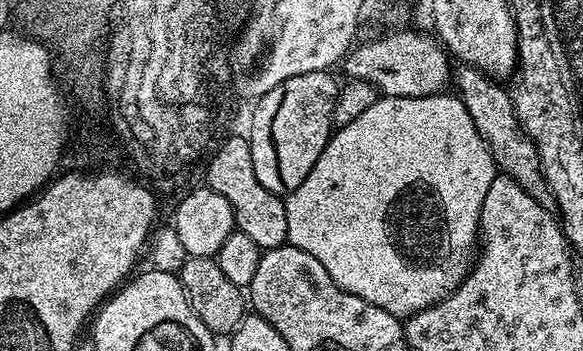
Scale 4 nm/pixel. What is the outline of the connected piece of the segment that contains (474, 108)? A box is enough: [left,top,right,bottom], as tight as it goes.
[455,64,556,211]

